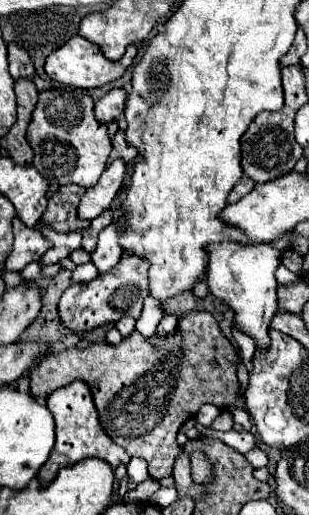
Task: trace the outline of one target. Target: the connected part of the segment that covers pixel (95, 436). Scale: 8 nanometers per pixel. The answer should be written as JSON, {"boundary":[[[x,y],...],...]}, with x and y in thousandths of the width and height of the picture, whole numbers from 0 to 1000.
{"boundary":[[[249,738],[249,742],[223,746],[223,750],[204,750],[184,761],[172,761],[152,773],[152,792],[165,796],[165,804],[178,812],[178,843],[184,843],[184,854],[178,854],[178,870],[172,870],[159,893],[146,897],[146,905],[126,917],[133,948],[152,944],[197,909],[230,905],[230,901],[249,901],[249,897],[262,897],[275,889],[340,893],[346,901],[359,901],[366,913],[385,901],[417,901],[417,893],[424,893],[417,882],[405,874],[392,874],[392,866],[379,866],[327,835],[320,812],[314,812],[314,796],[307,796],[307,784],[301,784],[301,769],[294,769],[288,750],[275,750],[275,742]]]}

